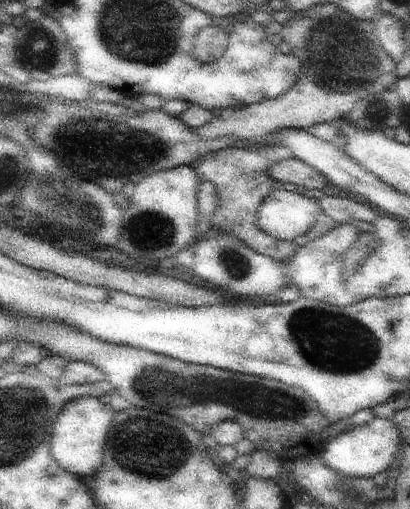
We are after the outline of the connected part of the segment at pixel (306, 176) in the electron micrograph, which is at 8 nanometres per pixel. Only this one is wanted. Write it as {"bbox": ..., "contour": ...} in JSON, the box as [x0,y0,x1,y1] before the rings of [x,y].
{"bbox":[269,157,330,193],"contour":[[[290,157],[272,165],[269,173],[280,182],[291,182],[309,189],[317,188],[320,193],[329,191],[330,181],[317,168]]]}

